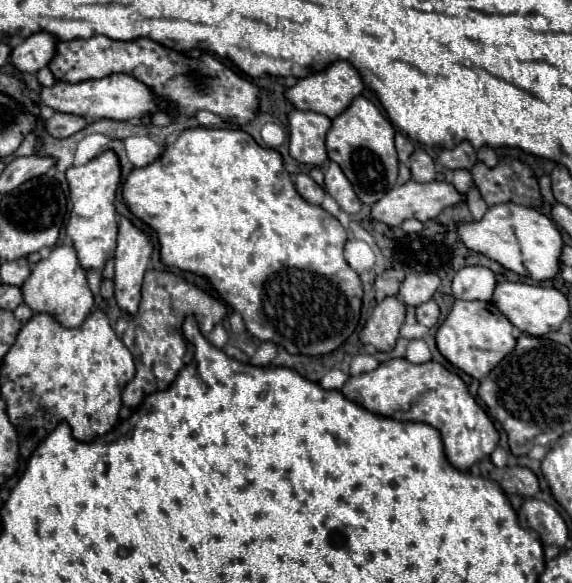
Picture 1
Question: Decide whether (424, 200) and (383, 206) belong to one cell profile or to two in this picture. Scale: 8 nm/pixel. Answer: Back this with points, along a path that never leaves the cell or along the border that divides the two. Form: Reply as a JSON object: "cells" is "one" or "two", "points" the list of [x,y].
{"cells":"one","points":[[405,202]]}

